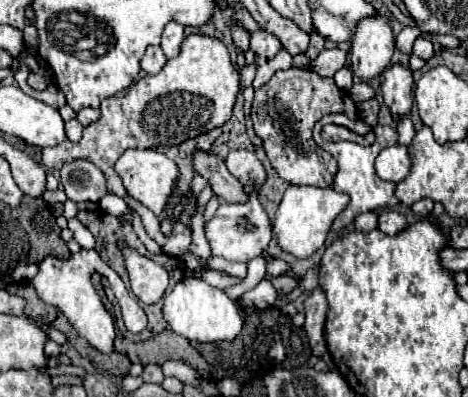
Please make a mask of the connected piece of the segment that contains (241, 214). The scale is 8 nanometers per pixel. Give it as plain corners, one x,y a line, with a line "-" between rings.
253,192
245,204
221,204
219,210
215,212
215,218
205,224
205,236
211,244
213,256
223,256
227,260
237,260
237,262
249,262
255,256
263,256
273,232
271,232
271,220
257,200
257,193

